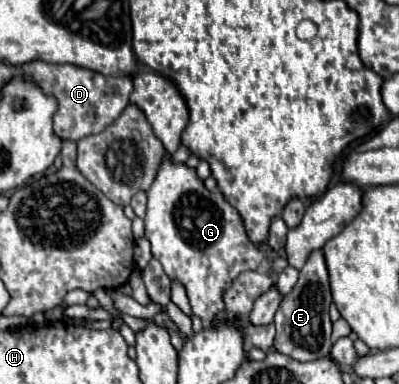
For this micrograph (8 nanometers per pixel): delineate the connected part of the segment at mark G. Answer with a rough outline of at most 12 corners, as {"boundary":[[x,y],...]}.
{"boundary":[[166,157],[144,217],[152,257],[196,317],[254,271],[236,209]]}

